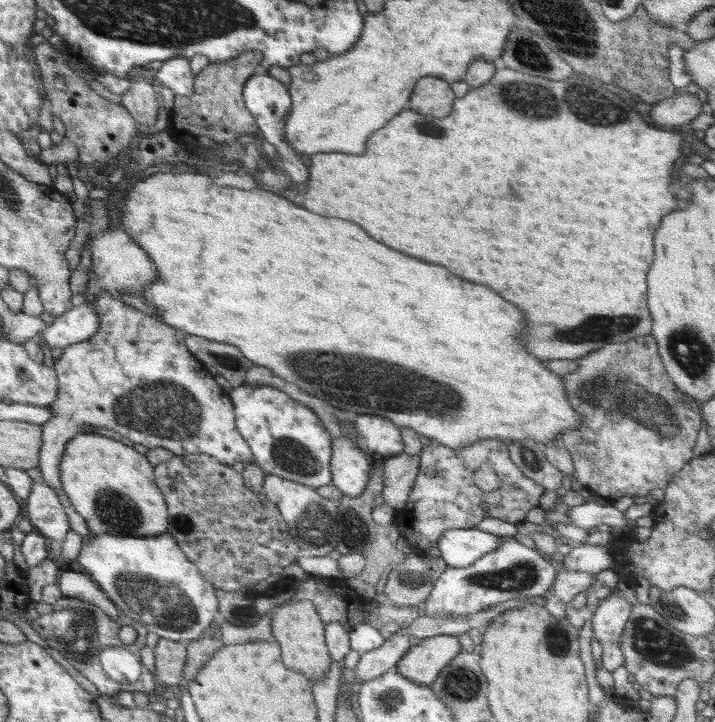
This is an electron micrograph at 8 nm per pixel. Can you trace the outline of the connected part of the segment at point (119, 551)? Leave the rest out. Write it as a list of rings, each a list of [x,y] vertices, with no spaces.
[[[164,532],[156,536],[110,536],[110,534],[91,534],[90,540],[82,540],[77,556],[85,573],[96,581],[118,610],[144,625],[148,632],[155,632],[162,639],[176,642],[195,641],[202,636],[206,626],[214,620],[218,612],[217,592],[198,568],[186,558],[182,549],[170,534]]]

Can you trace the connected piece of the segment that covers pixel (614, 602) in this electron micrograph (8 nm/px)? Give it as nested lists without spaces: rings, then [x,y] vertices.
[[[618,592],[603,599],[592,615],[594,639],[603,648],[602,669],[614,671],[624,666],[622,634],[630,614],[630,606]]]

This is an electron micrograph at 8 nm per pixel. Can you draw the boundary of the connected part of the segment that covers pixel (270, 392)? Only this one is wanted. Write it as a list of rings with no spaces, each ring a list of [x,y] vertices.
[[[244,384],[229,391],[229,397],[235,405],[235,426],[251,447],[254,463],[267,474],[276,475],[313,489],[330,484],[330,431],[323,426],[310,407],[296,402],[291,395],[273,386],[253,386]]]

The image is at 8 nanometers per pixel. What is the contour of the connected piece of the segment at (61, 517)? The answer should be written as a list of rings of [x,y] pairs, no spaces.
[[[32,482],[31,494],[22,504],[24,516],[35,530],[52,542],[56,540],[62,544],[70,523],[56,491],[45,483]]]

